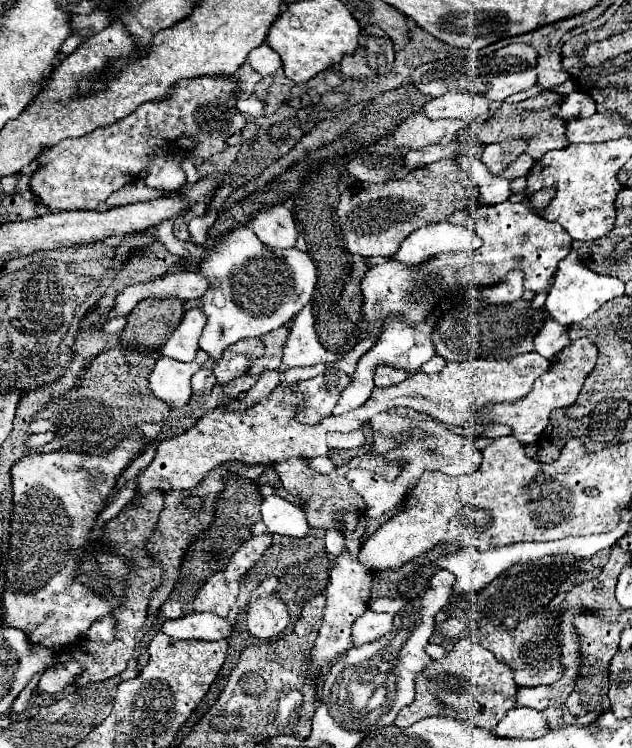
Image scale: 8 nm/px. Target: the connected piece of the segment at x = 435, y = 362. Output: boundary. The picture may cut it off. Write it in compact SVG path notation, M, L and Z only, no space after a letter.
M433 355L433 359L431 359L431 361L423 363L421 371L423 371L423 373L439 373L439 371L443 371L443 367L445 367L445 365L447 365L447 361L445 361L443 357Z

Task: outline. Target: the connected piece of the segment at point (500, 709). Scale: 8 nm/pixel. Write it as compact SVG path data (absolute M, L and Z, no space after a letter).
M467 637L455 643L445 659L431 661L431 665L415 679L415 701L403 707L395 719L395 725L407 727L419 719L445 715L453 719L485 719L485 729L491 731L499 719L515 707L517 685L513 671L495 659L491 651Z

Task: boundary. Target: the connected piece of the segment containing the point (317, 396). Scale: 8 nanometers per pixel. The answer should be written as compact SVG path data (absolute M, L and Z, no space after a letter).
M327 367L325 373L297 383L297 387L305 393L305 407L301 409L301 423L317 423L323 417L331 415L341 391L349 383L349 375L337 367Z

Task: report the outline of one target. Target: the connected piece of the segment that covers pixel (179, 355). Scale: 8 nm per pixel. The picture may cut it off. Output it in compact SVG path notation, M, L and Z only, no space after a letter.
M199 309L185 311L179 327L163 346L163 355L177 361L191 361L199 349L199 337L207 317Z

